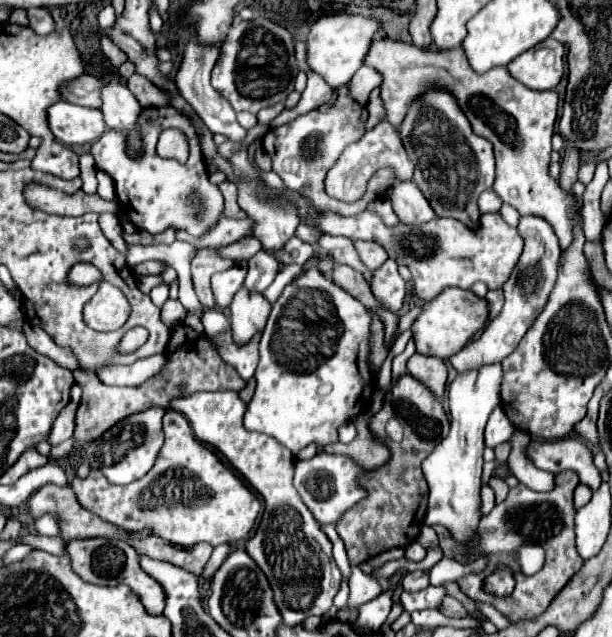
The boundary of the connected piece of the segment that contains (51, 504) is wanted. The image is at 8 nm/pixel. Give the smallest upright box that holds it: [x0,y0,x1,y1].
[27,485,121,541]

